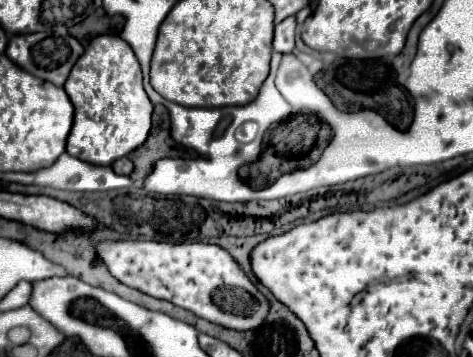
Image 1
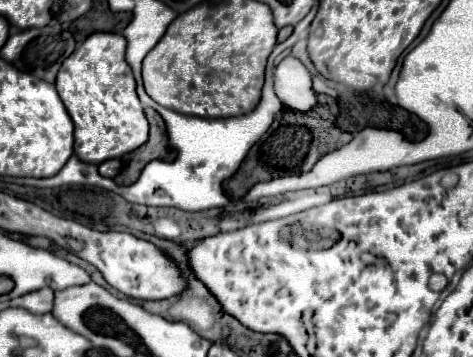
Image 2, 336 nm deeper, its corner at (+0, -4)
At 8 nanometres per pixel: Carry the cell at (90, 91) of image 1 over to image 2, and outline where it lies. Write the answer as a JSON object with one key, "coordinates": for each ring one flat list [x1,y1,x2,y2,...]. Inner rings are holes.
{"coordinates":[[96,32,64,60,56,90,74,120,74,154,90,164,120,158,148,140,148,120,136,94,132,68,124,60,126,38,112,32]]}

